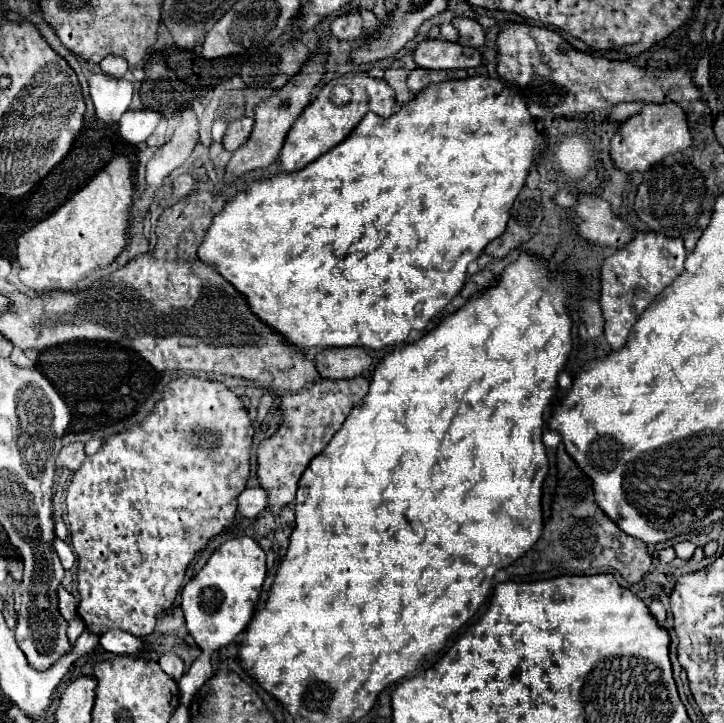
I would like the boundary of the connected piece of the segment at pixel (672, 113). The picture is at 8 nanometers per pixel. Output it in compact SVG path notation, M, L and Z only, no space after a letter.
M646 104L640 112L624 120L618 128L618 132L612 136L610 142L610 158L614 166L626 174L634 172L646 172L656 162L664 160L664 156L682 152L692 142L686 112L676 104Z

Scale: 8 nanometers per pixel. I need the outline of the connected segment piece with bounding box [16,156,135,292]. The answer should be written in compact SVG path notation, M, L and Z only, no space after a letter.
M126 156L114 158L104 170L100 170L82 190L72 194L54 214L38 222L34 228L24 232L18 238L16 246L16 258L22 266L20 280L28 290L34 292L46 292L46 290L72 290L80 280L84 280L88 274L98 272L102 268L108 268L114 258L126 248L126 224L130 218L130 208L134 202L134 183L132 170Z

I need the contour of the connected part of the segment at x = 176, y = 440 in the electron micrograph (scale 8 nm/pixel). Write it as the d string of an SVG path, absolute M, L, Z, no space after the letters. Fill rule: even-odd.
M182 376L172 380L160 402L152 408L152 412L136 426L118 432L114 436L108 436L102 444L102 448L94 454L94 456L86 456L86 460L82 462L80 470L72 476L72 482L66 490L66 518L68 518L68 528L70 528L70 542L72 548L78 556L78 570L76 570L76 582L78 582L78 594L80 594L80 604L78 604L78 616L84 620L86 630L100 634L102 630L110 630L110 628L118 628L124 632L130 632L134 636L148 636L154 630L156 624L156 616L170 610L186 576L186 570L190 566L190 562L194 560L196 552L200 552L210 538L218 536L220 532L224 532L226 528L232 526L232 522L236 520L236 512L238 512L238 496L242 494L242 490L246 488L246 482L250 478L250 448L252 448L252 420L248 418L248 412L242 404L242 400L230 392L224 384L214 382L214 380L204 380L204 378L196 378L196 376ZM194 434L208 434L208 438L202 440L194 440Z

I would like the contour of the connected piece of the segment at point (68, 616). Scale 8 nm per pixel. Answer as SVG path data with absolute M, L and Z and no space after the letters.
M62 586L58 588L58 610L64 616L66 622L70 622L76 616L76 602L70 592L66 592Z

